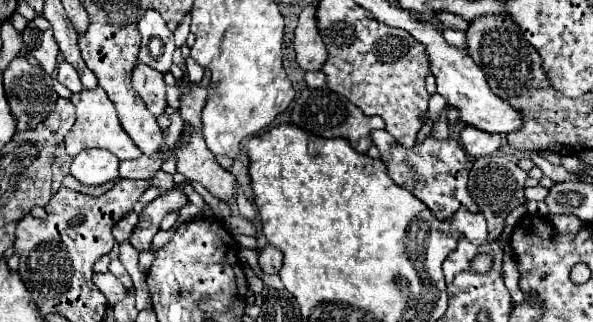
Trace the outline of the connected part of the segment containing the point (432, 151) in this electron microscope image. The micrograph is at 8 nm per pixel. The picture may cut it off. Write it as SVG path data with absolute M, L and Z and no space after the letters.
M373 130L371 134L373 144L379 148L381 160L387 166L389 178L397 184L407 188L413 196L417 196L439 220L449 220L453 214L465 206L469 212L477 212L477 204L467 192L467 178L469 178L469 158L461 144L453 138L437 140L429 134L425 140L415 142L413 148L403 148L389 136L387 130Z

